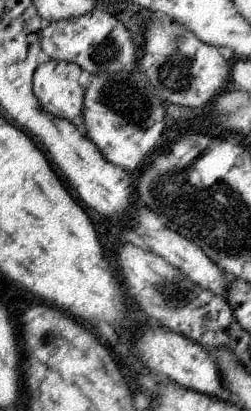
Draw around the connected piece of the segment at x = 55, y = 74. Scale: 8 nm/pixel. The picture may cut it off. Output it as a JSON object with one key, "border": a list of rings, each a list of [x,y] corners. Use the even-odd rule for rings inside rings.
{"border":[[[49,60],[37,67],[32,82],[35,97],[37,97],[39,104],[46,111],[49,111],[55,117],[67,119],[67,121],[74,122],[78,125],[85,120],[86,90],[79,83],[81,71],[82,68],[79,67],[79,64]]]}

